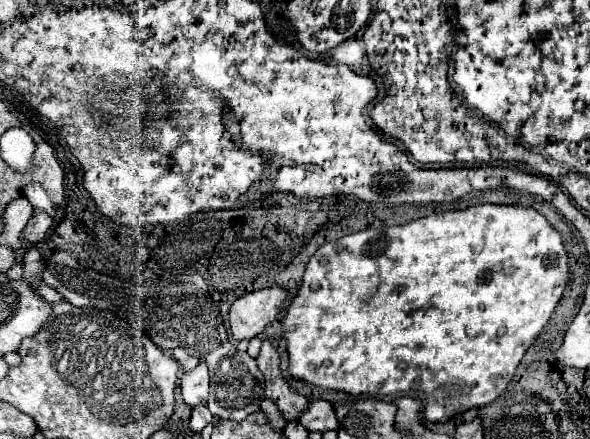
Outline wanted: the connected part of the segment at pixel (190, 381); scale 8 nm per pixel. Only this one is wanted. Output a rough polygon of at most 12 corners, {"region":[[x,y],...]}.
{"region":[[208,367],[184,373],[180,387],[186,405],[208,401]]}

